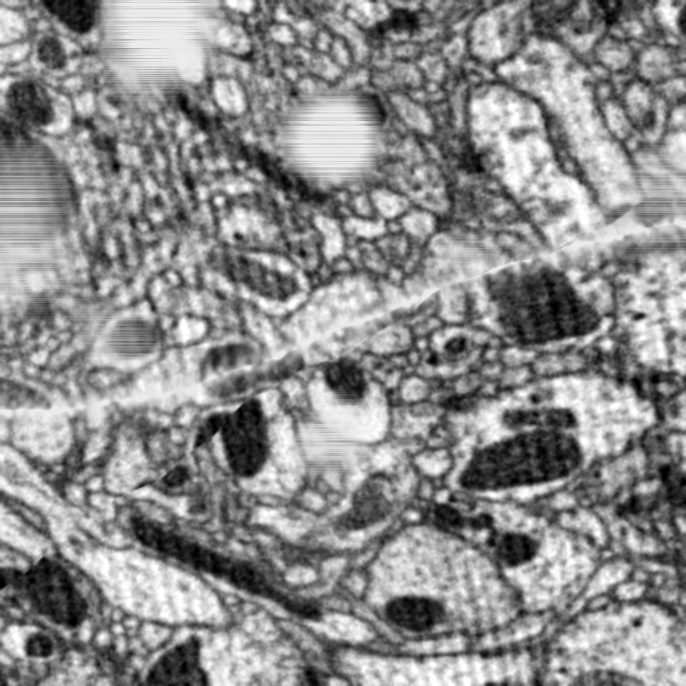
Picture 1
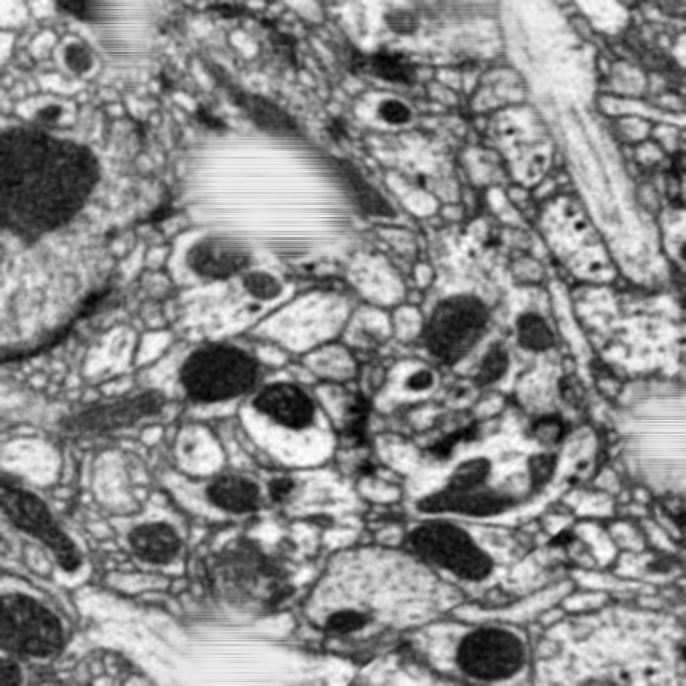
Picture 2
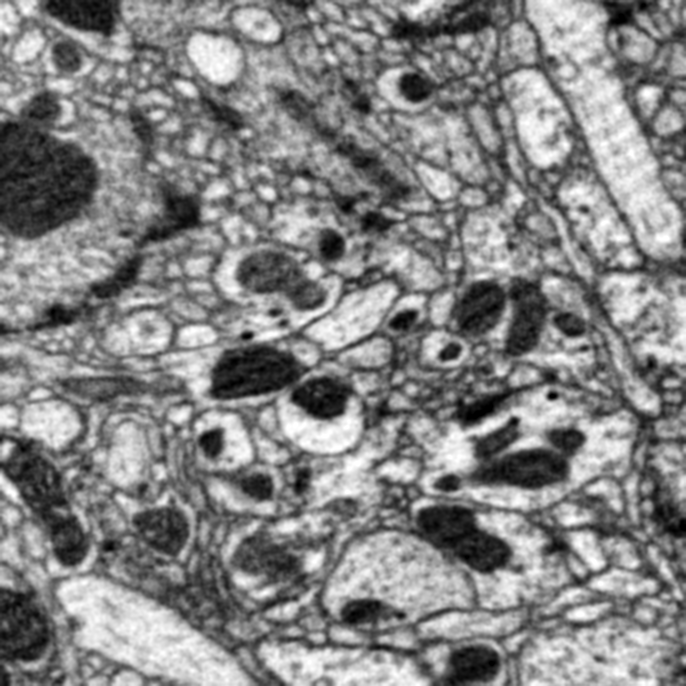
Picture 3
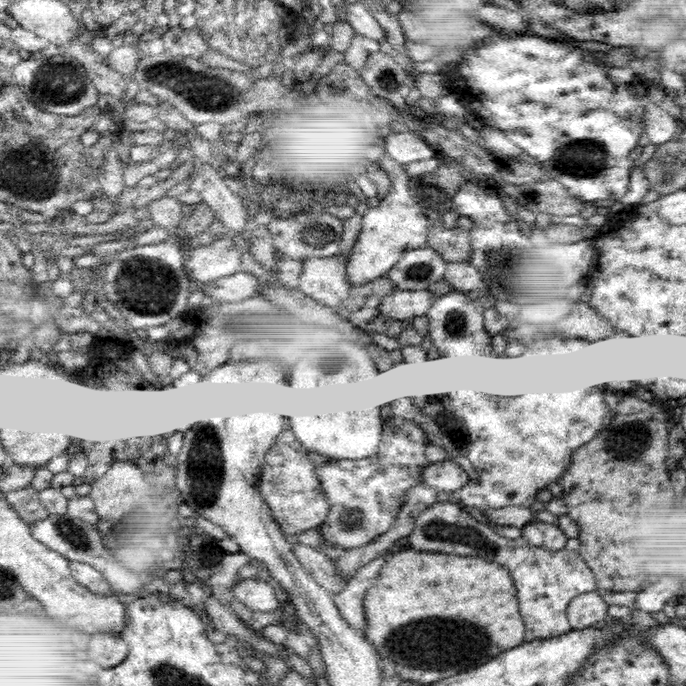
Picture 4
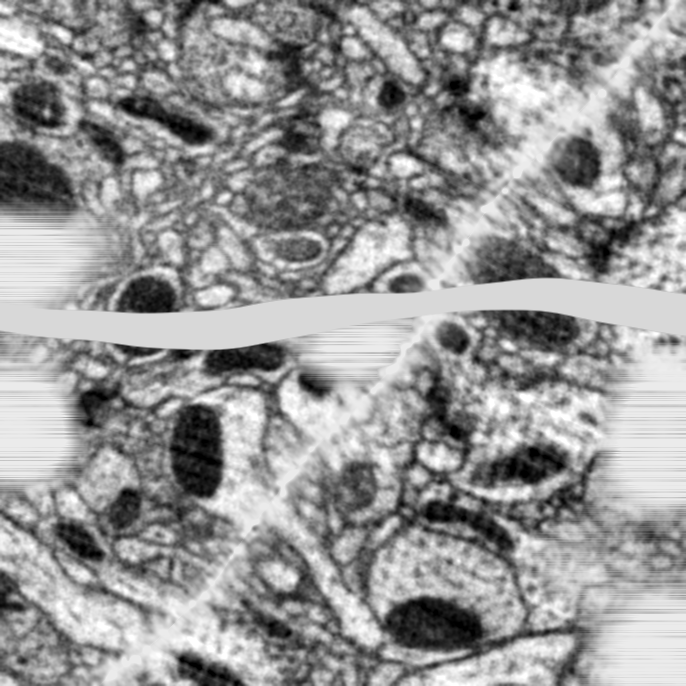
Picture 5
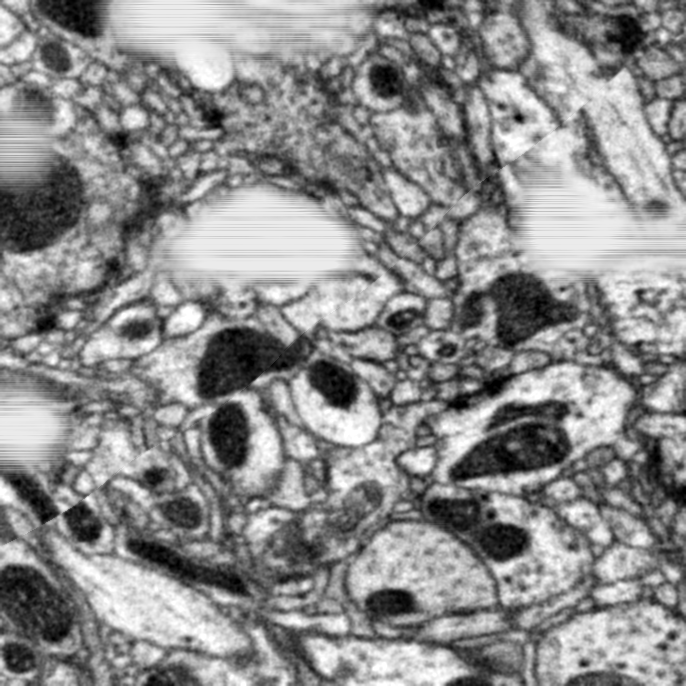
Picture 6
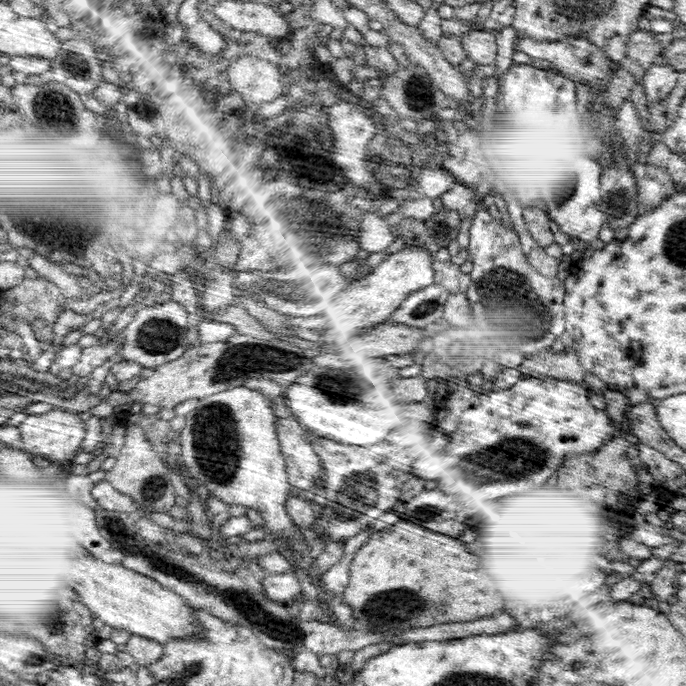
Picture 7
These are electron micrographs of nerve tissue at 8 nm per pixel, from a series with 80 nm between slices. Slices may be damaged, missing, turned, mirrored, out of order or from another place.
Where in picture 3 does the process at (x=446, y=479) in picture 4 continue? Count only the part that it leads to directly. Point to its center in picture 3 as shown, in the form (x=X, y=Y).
(x=401, y=471)

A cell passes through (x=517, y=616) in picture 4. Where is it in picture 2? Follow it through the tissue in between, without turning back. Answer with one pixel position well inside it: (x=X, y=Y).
(x=378, y=587)

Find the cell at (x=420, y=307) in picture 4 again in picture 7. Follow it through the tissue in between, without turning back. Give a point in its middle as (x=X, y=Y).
(x=388, y=339)

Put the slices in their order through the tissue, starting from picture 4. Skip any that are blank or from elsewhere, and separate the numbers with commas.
4, 5, 7, 1, 6, 3, 2

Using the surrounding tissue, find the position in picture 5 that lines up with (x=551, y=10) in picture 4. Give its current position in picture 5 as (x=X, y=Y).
(x=533, y=14)

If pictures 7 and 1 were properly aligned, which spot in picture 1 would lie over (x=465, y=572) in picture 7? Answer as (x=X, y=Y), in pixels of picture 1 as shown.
(x=491, y=575)

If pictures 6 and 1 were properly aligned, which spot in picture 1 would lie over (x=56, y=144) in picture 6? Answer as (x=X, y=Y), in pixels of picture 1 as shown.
(x=52, y=138)

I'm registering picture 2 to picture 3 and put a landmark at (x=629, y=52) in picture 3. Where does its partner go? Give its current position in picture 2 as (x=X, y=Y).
(x=618, y=87)

